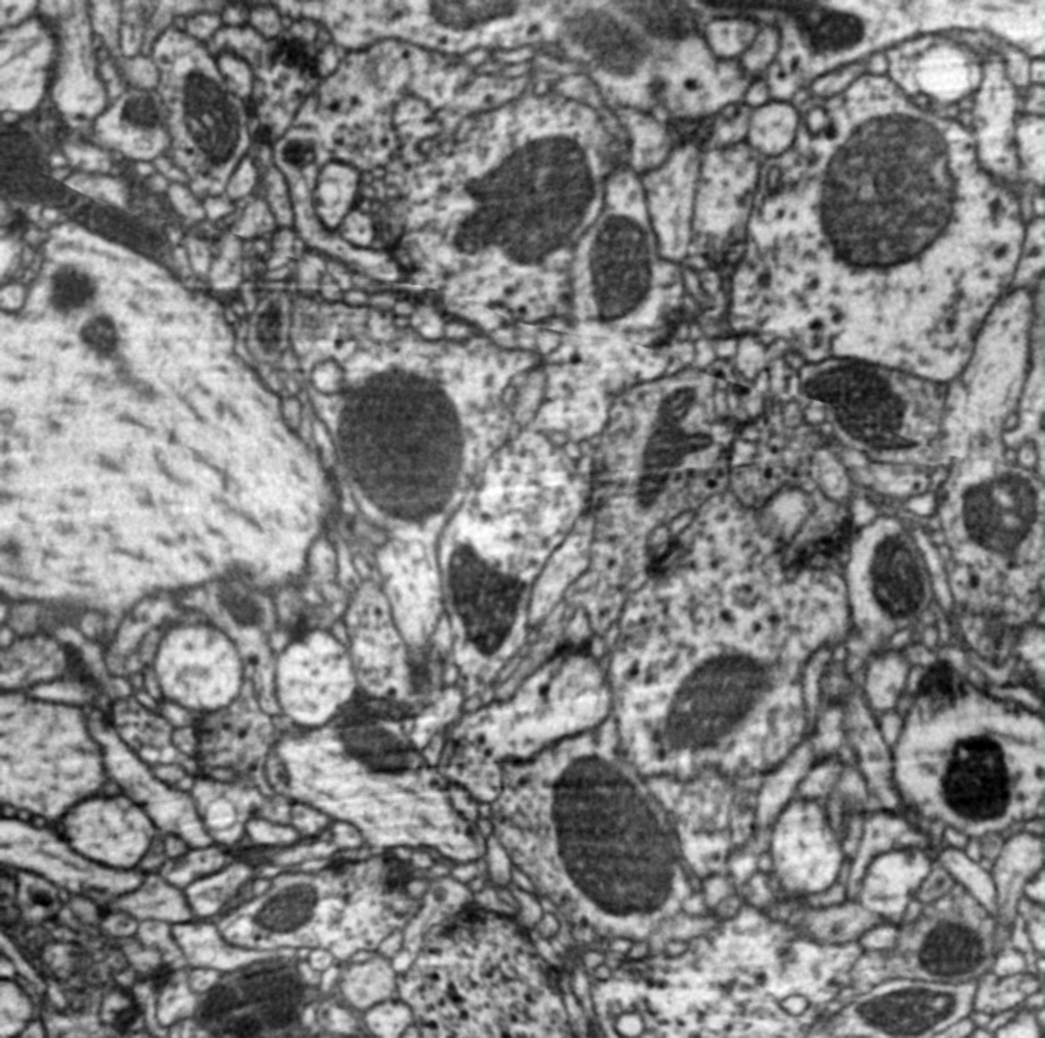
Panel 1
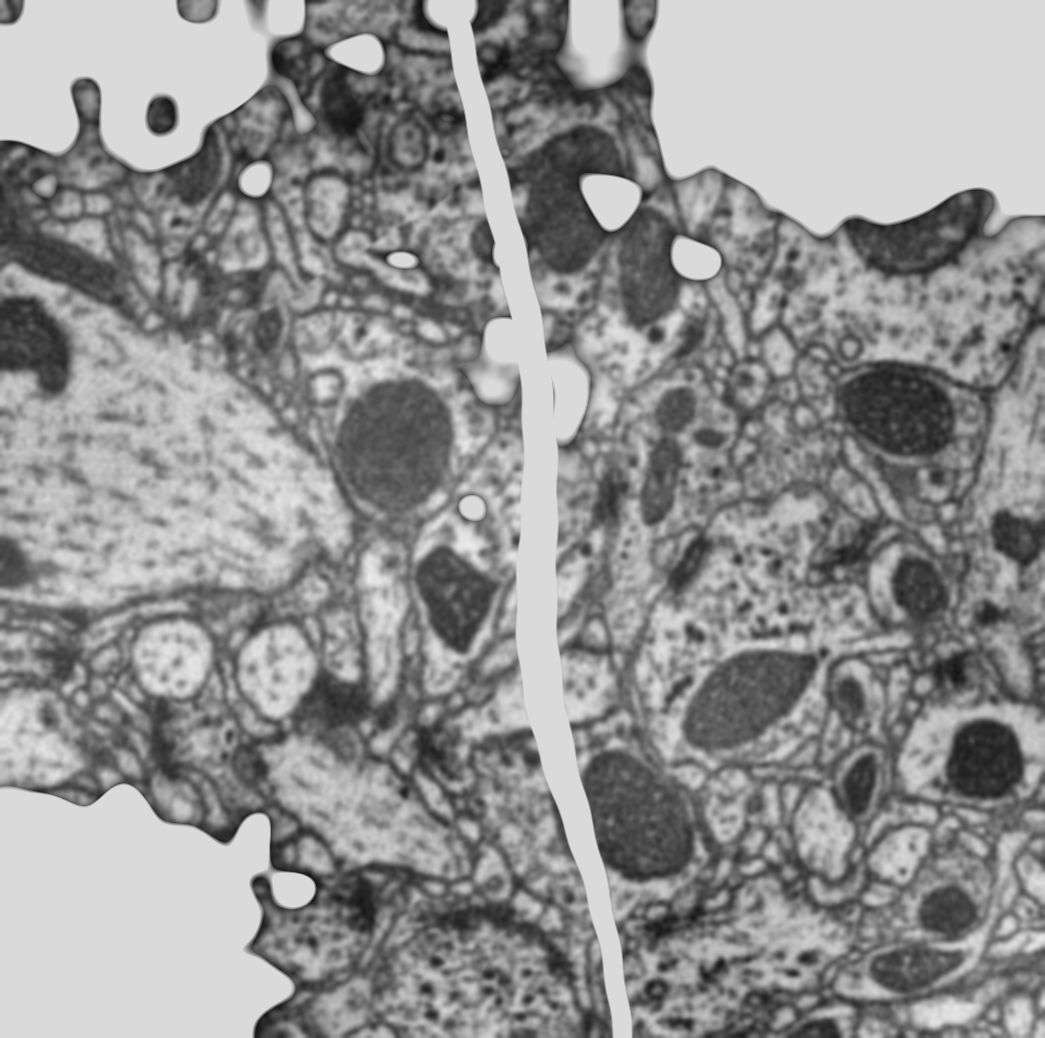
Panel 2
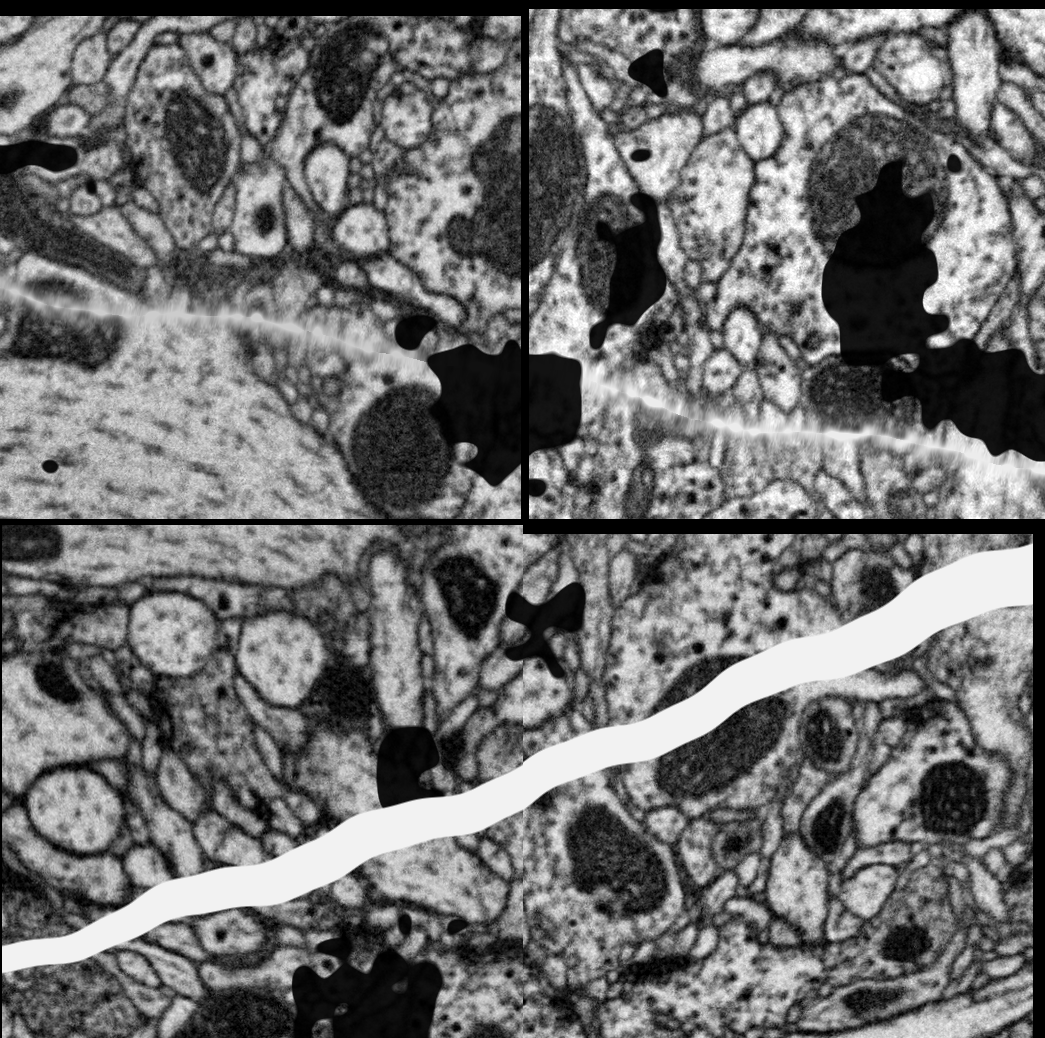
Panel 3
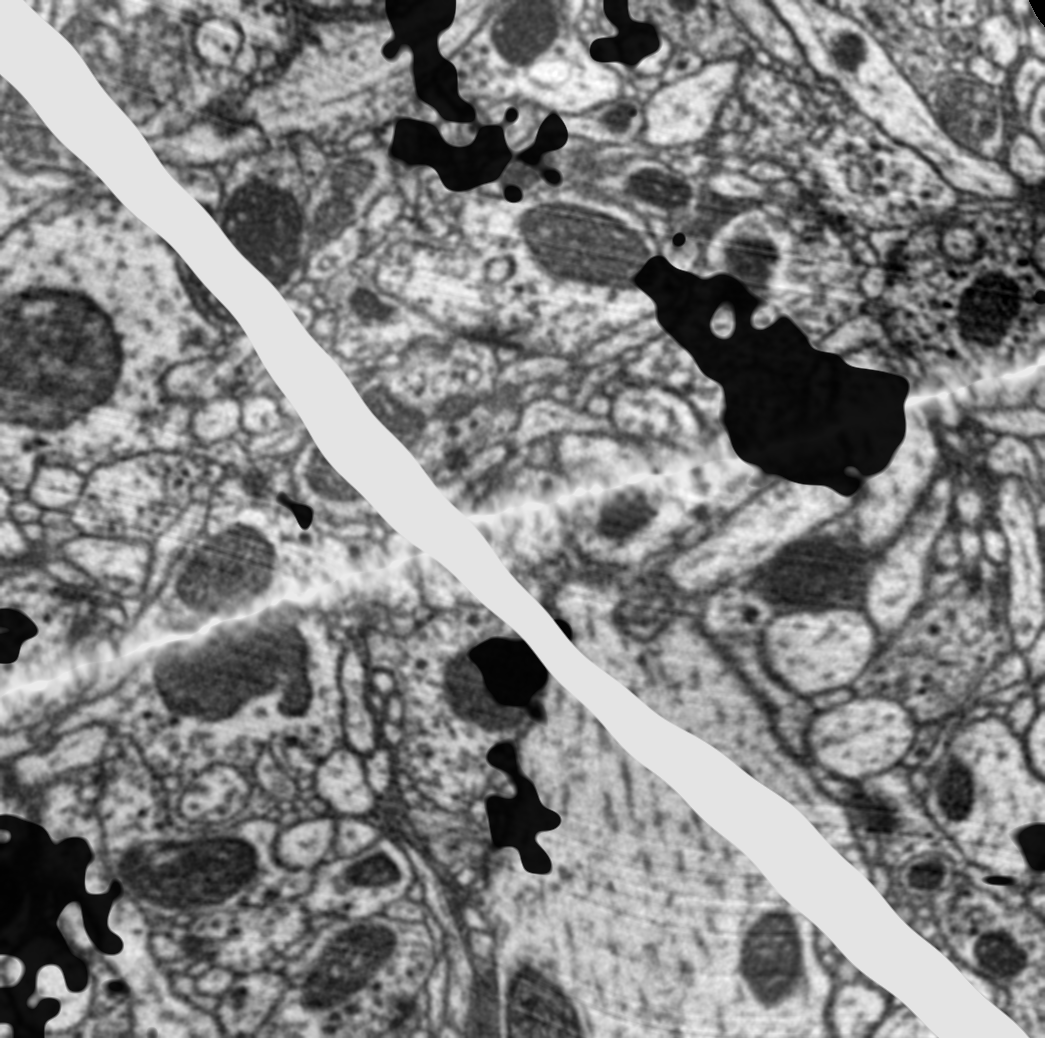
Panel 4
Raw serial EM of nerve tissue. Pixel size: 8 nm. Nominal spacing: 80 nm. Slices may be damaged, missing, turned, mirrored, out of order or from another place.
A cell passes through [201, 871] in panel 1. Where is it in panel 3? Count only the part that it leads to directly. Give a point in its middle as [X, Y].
[147, 866]

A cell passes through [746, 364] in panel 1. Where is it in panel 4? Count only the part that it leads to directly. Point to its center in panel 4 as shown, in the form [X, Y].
[216, 418]

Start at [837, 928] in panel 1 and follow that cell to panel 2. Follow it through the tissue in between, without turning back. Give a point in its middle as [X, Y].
[846, 890]

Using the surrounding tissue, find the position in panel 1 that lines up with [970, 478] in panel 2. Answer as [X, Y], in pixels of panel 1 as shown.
[949, 471]

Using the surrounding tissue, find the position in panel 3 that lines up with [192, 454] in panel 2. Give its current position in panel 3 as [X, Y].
[200, 451]

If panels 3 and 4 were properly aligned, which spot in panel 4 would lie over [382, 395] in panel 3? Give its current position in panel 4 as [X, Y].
[464, 725]

